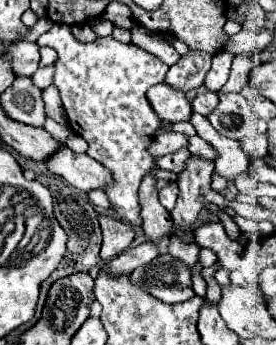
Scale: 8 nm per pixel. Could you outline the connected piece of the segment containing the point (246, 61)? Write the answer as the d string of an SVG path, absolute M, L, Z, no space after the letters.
M259 53L255 55L239 55L233 59L233 65L231 65L231 75L229 75L229 81L225 83L225 91L241 91L241 87L245 83L249 83L249 73L251 69L259 63Z

